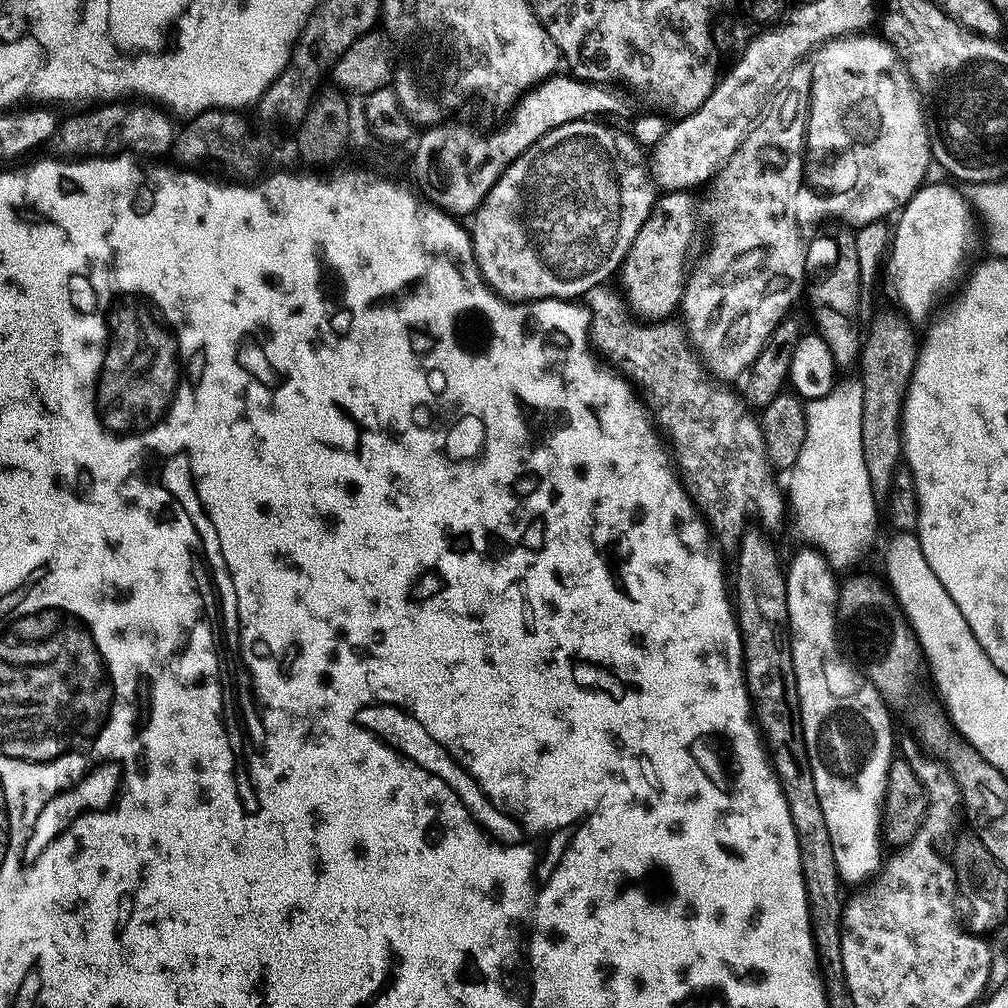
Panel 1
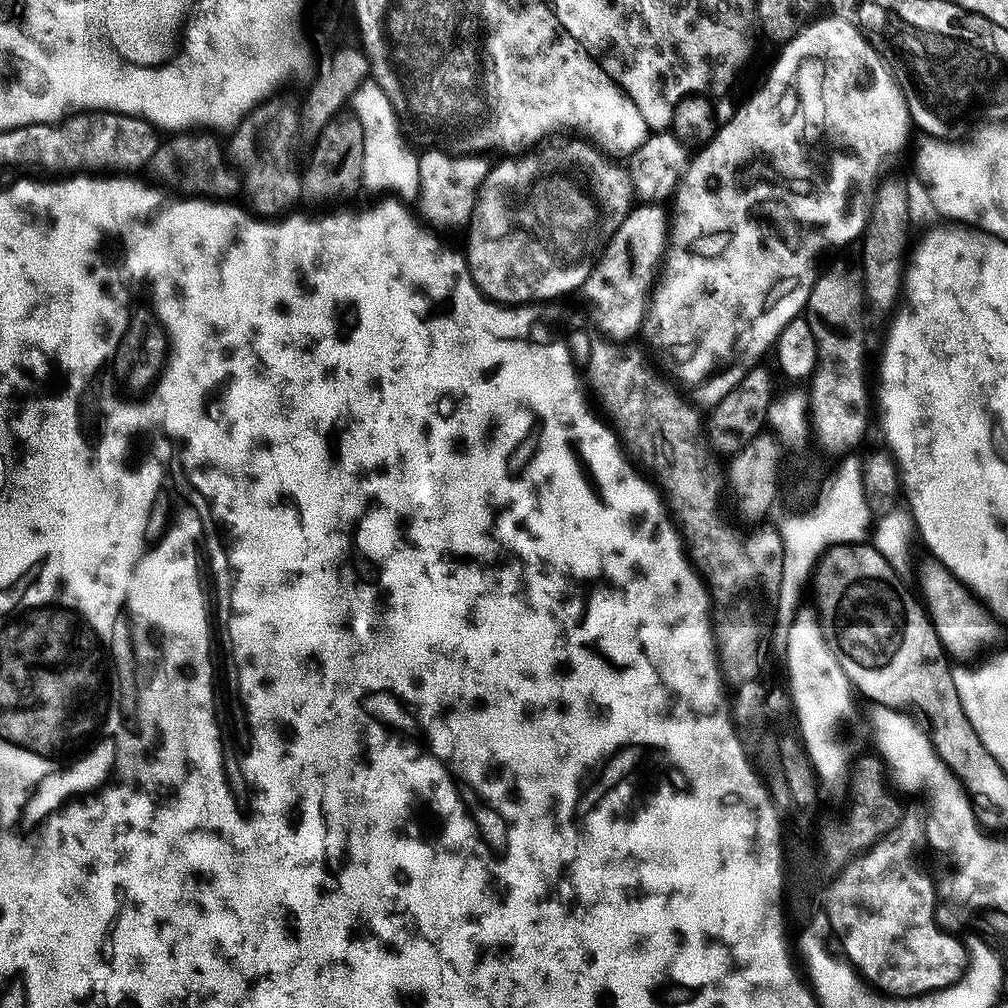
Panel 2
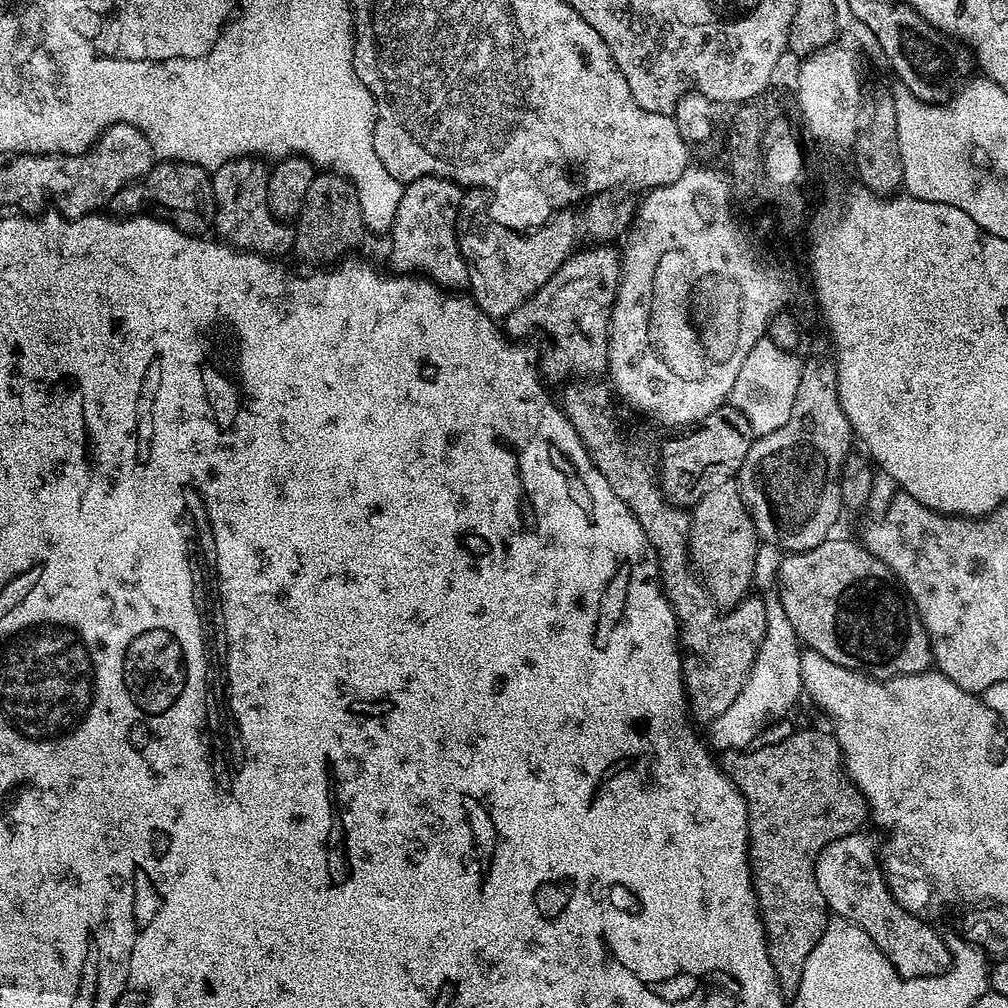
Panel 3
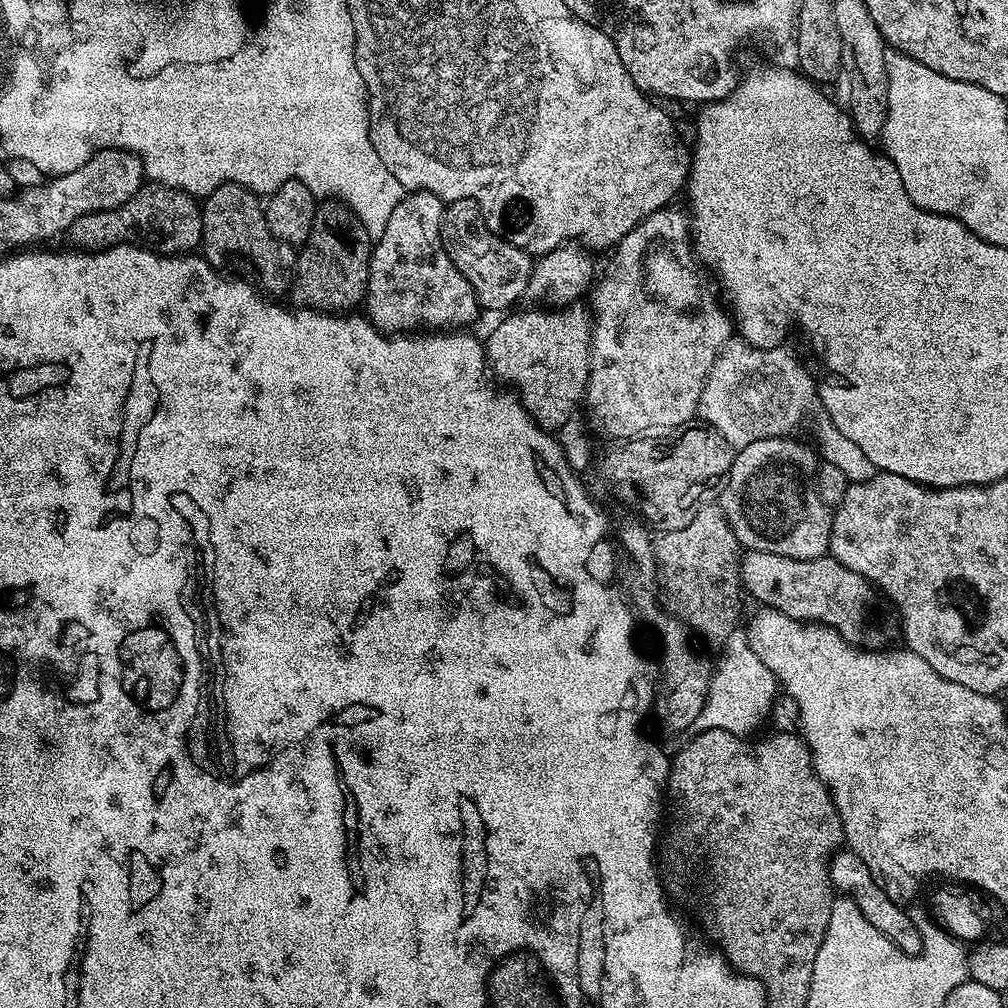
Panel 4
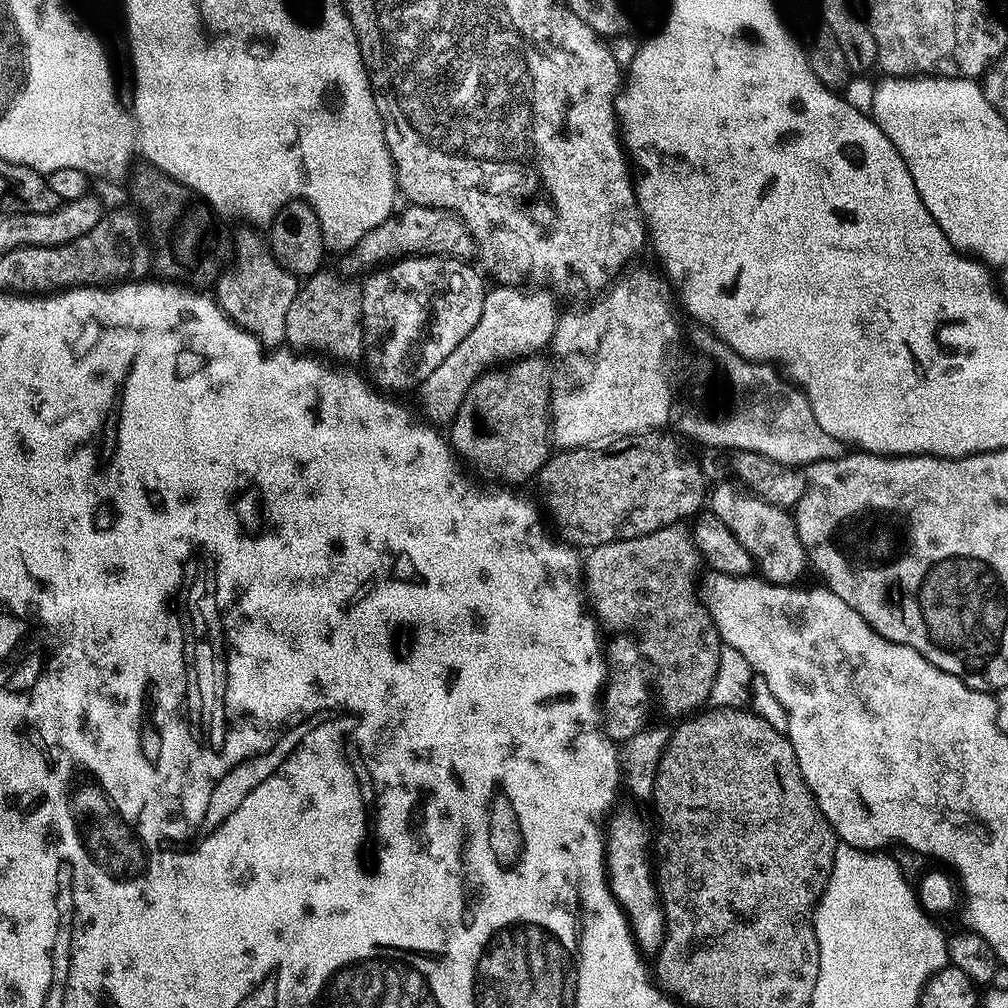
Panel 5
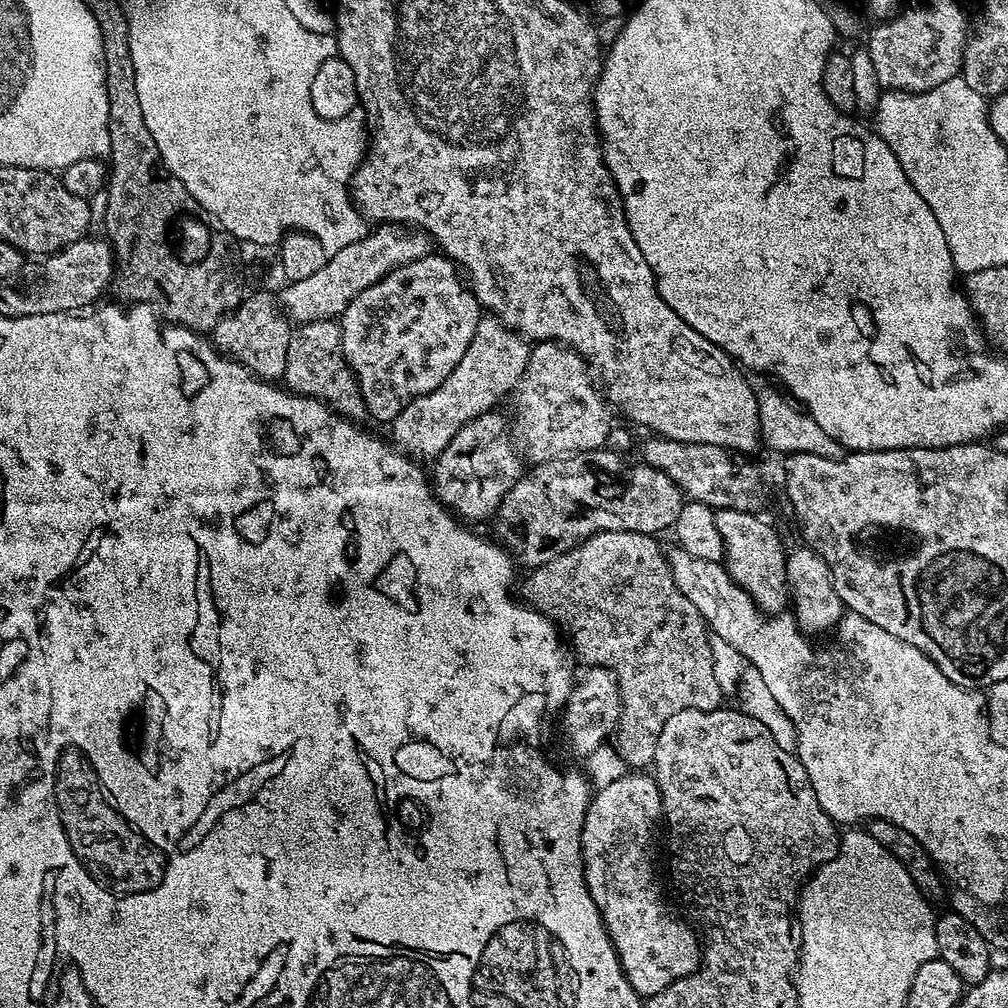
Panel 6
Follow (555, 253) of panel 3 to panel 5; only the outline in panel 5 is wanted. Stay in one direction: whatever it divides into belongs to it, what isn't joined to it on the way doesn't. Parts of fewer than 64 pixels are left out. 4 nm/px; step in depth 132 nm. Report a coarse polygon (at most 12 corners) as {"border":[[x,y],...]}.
{"border":[[412,204],[366,238],[358,253],[379,265],[452,254],[464,222],[445,208]]}

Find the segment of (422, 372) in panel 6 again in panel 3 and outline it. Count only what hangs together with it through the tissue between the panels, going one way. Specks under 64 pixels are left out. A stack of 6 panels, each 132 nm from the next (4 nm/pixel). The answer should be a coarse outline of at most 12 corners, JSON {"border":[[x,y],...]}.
{"border":[[441,176],[407,181],[388,260],[444,290],[468,288],[456,203]]}

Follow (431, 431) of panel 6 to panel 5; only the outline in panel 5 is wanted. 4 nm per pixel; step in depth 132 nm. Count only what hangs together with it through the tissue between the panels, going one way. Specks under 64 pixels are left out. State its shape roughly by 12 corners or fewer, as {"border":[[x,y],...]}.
{"border":[[547,287],[485,291],[482,318],[418,389],[451,425],[466,390],[501,362],[551,345]]}

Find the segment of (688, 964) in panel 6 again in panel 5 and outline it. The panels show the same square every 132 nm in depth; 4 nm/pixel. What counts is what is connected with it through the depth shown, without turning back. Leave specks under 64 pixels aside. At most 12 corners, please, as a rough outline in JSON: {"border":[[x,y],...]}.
{"border":[[611,819],[608,884],[644,954],[659,952],[664,912],[650,832]]}

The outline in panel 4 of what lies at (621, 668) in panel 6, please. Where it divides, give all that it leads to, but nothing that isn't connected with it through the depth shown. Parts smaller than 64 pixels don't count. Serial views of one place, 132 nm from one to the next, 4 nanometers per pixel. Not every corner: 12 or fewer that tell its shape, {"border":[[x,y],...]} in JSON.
{"border":[[719,503],[655,537],[667,611],[708,644],[740,627],[742,546]]}

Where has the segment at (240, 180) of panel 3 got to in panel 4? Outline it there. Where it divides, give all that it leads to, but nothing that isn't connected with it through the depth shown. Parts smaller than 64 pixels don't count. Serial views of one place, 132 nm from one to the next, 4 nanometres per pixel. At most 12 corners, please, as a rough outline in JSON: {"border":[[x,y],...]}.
{"border":[[226,183],[203,197],[202,255],[272,298],[297,249],[270,234],[261,197]]}

